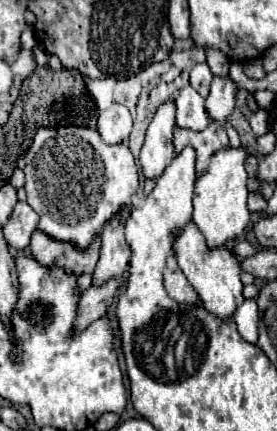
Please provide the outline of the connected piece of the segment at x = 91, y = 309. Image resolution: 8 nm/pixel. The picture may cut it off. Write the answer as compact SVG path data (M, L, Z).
M110 279L108 283L100 285L100 287L88 287L80 301L78 301L78 311L76 311L76 321L72 327L72 333L80 333L80 329L86 329L88 325L92 325L92 321L100 319L106 311L108 305L112 305L112 299L118 293L118 279Z

